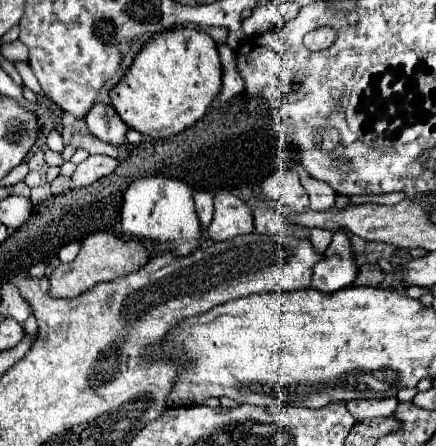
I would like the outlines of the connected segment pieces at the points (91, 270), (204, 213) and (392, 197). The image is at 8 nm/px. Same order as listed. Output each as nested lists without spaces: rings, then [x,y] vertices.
[[[91,233],[81,243],[81,251],[71,263],[61,263],[49,277],[51,281],[51,295],[53,297],[79,297],[87,289],[95,287],[97,283],[107,283],[117,277],[125,277],[129,273],[139,271],[149,261],[149,253],[145,251],[139,241],[125,241],[115,233]]]
[[[211,193],[195,195],[195,207],[197,207],[197,215],[199,215],[201,225],[209,225],[211,215],[213,215],[213,195]]]
[[[401,192],[389,193],[385,195],[371,195],[371,203],[379,205],[395,205],[405,199]]]

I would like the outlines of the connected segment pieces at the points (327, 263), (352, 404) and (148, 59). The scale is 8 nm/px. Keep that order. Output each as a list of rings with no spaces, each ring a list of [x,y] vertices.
[[[335,231],[331,245],[327,247],[327,257],[319,261],[313,269],[313,281],[311,285],[326,295],[336,293],[349,287],[357,277],[357,263],[355,263],[355,251],[351,247],[351,241],[345,233]]]
[[[387,397],[387,399],[355,399],[347,403],[349,413],[361,421],[361,419],[373,419],[373,417],[389,417],[395,413],[397,407],[397,397]]]
[[[179,27],[151,37],[143,45],[143,49],[135,55],[125,77],[115,87],[109,89],[109,97],[111,105],[129,127],[153,139],[169,139],[197,123],[207,113],[211,101],[219,95],[219,91],[221,91],[221,61],[215,41],[201,29]]]

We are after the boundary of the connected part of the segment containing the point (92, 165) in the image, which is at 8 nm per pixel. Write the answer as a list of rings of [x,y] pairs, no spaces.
[[[91,155],[89,159],[85,159],[83,163],[77,165],[77,169],[73,173],[71,189],[91,185],[93,181],[101,179],[103,175],[109,175],[115,167],[117,167],[117,159],[113,159],[109,155]]]

